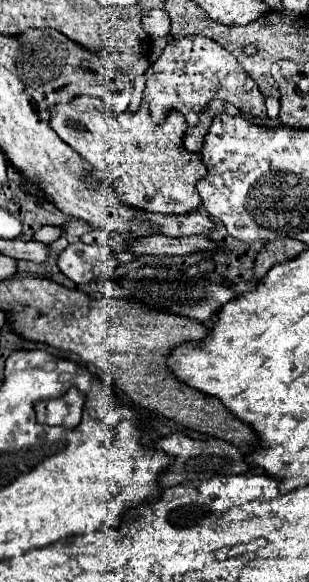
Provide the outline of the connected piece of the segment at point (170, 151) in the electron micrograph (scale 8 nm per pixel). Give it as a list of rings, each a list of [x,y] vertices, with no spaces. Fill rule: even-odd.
[[[78,96],[68,104],[56,104],[52,106],[52,118],[50,118],[52,130],[68,144],[72,146],[82,160],[86,160],[90,166],[94,166],[94,174],[100,178],[98,182],[106,188],[114,186],[118,194],[122,194],[120,200],[128,202],[134,208],[140,208],[144,212],[160,212],[160,214],[190,214],[198,210],[200,196],[196,190],[196,182],[204,178],[206,168],[202,164],[200,154],[190,154],[184,148],[184,134],[188,130],[188,124],[180,112],[170,112],[166,124],[154,124],[150,120],[150,114],[144,106],[136,114],[124,112],[114,114],[108,112],[104,102],[90,98],[90,96]]]

